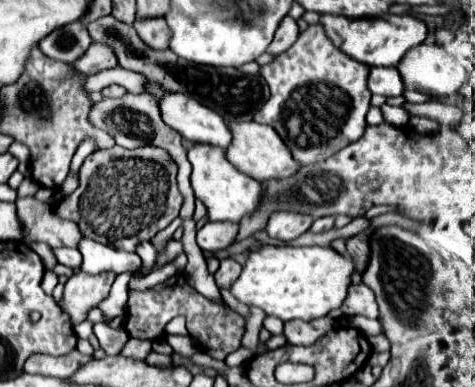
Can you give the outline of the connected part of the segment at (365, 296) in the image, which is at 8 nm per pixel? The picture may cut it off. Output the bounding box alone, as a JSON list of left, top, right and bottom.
[333,284,379,318]

